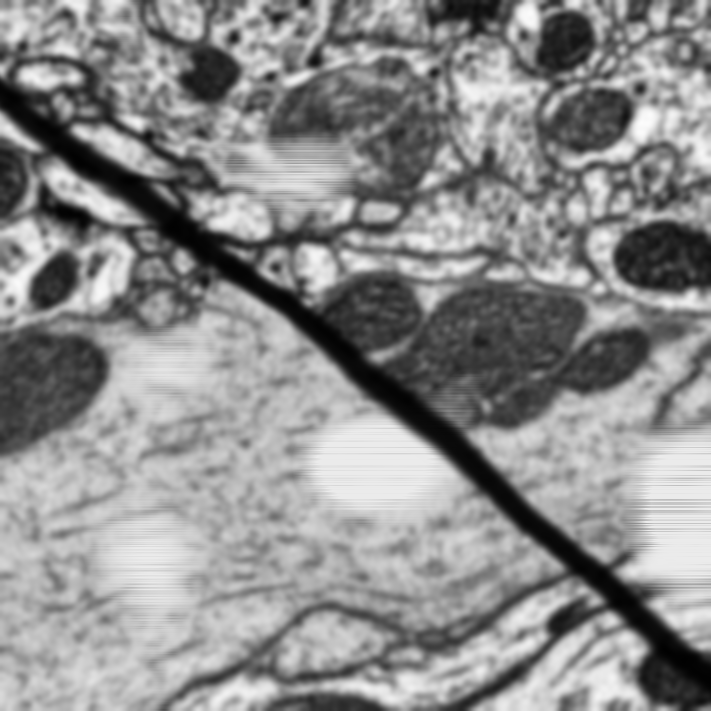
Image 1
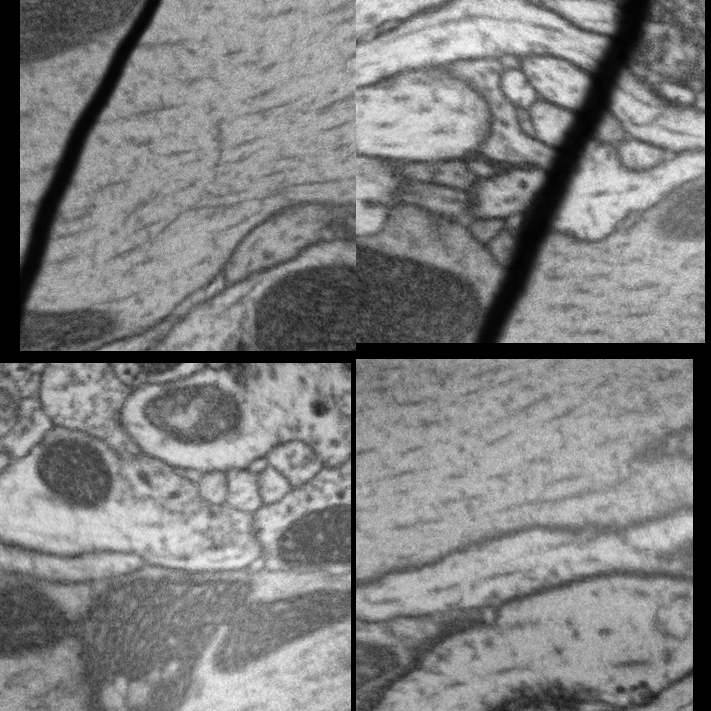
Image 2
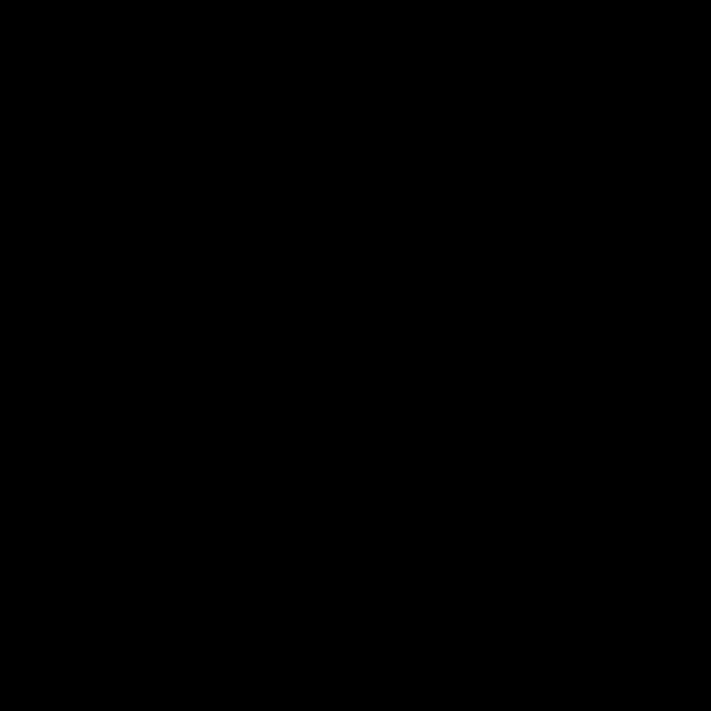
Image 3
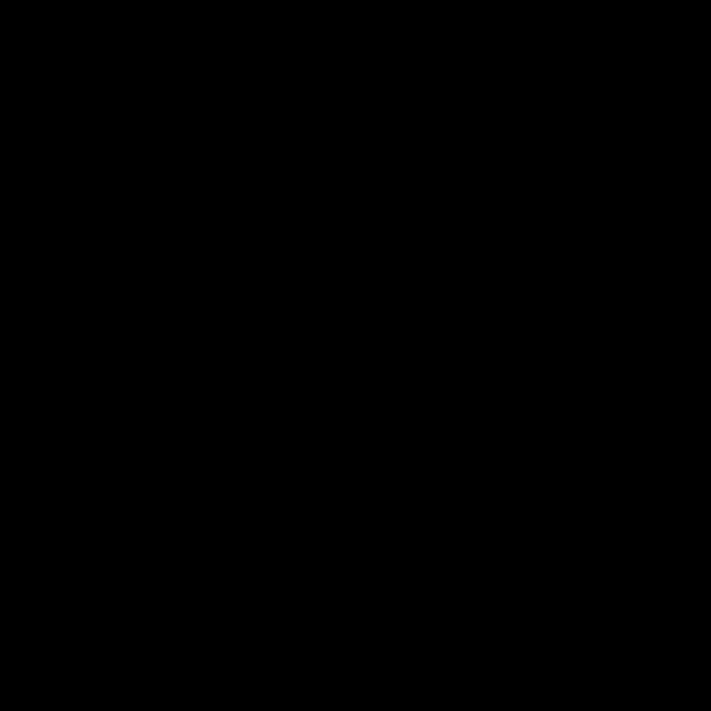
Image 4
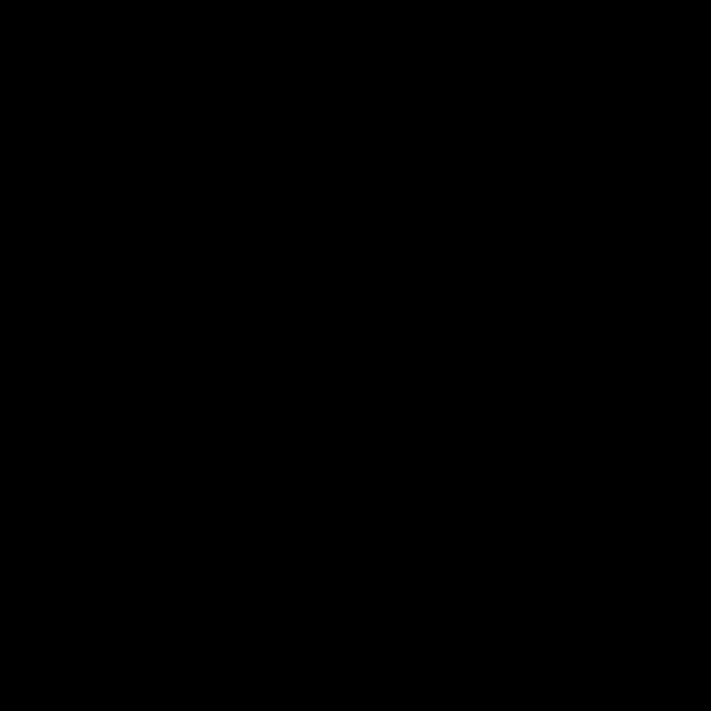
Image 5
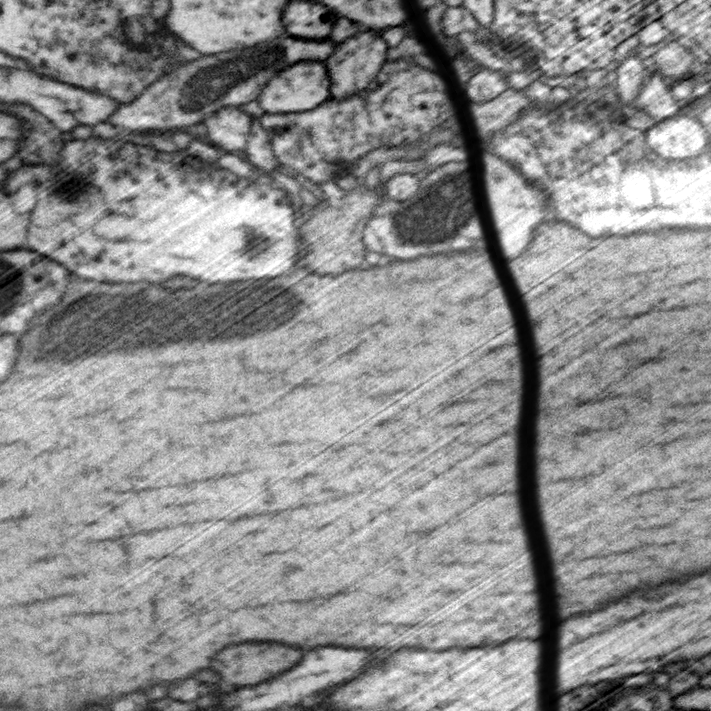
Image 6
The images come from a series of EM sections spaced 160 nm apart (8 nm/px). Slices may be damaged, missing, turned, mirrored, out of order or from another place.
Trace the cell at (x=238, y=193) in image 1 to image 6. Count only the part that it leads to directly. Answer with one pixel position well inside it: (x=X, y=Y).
(x=356, y=62)

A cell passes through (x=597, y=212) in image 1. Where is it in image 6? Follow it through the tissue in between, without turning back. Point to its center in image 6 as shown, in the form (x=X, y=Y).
(x=685, y=137)

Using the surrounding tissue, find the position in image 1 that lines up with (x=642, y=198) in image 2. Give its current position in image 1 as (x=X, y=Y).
(x=321, y=302)

